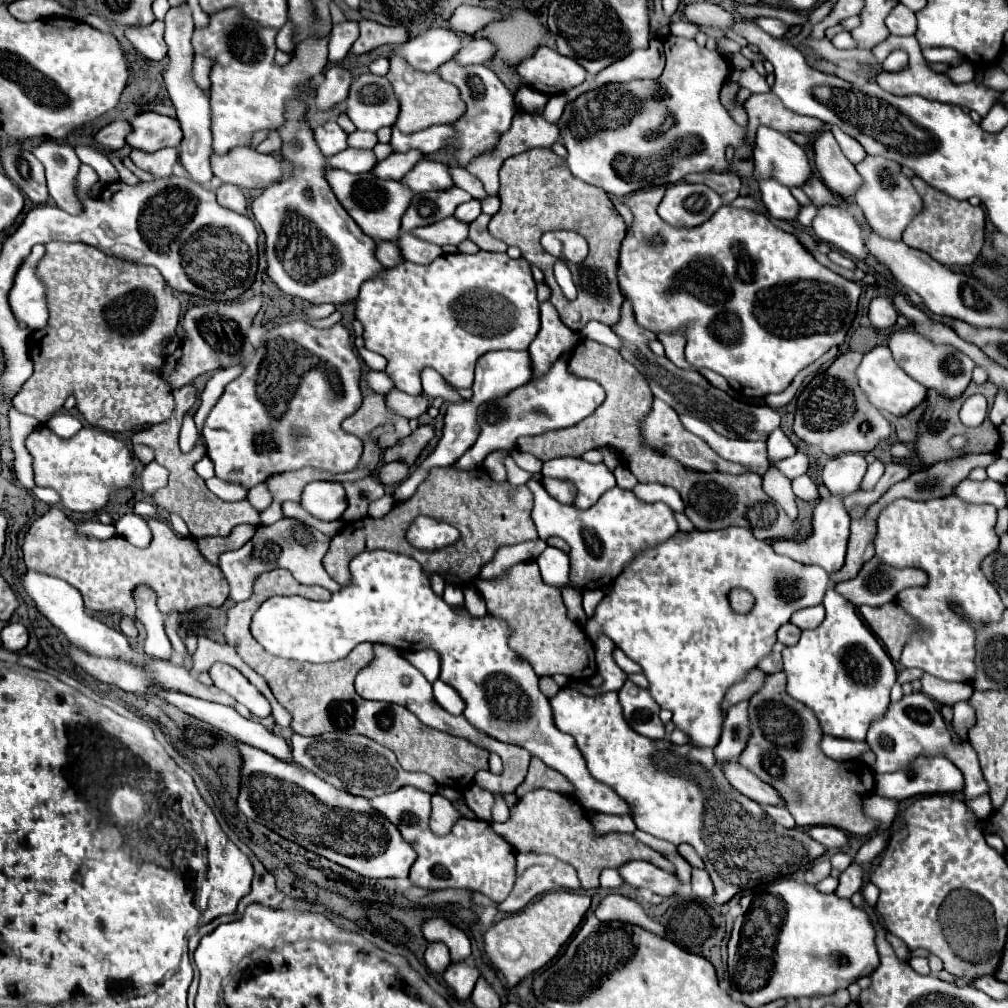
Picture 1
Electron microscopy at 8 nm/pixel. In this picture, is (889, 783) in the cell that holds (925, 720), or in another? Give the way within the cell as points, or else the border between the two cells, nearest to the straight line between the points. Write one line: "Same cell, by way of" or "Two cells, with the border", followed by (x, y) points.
Two cells, with the border (874, 775), (898, 771), (909, 772)

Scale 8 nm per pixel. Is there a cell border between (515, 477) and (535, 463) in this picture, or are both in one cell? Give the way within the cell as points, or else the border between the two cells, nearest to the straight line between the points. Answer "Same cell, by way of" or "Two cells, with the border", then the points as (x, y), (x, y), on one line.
Two cells, with the border (510, 454), (511, 456), (513, 456), (513, 460), (515, 460), (515, 464), (517, 464), (519, 468), (527, 472), (533, 473)

